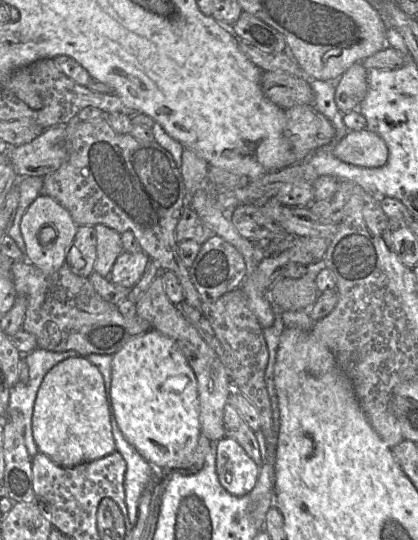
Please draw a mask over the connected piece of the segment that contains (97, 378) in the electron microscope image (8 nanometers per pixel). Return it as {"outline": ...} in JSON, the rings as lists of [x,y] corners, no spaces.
{"outline":[[[86,357],[67,358],[47,372],[35,400],[32,431],[39,452],[65,468],[102,458],[116,450],[104,378]]]}

